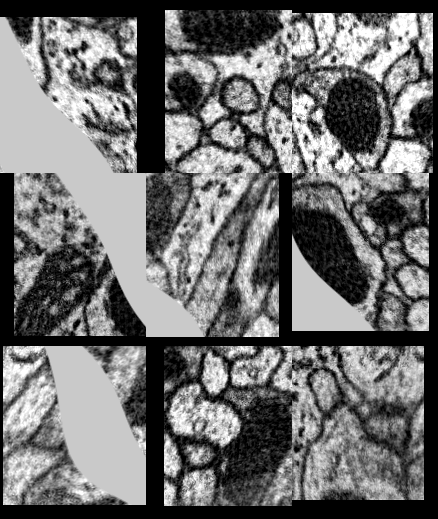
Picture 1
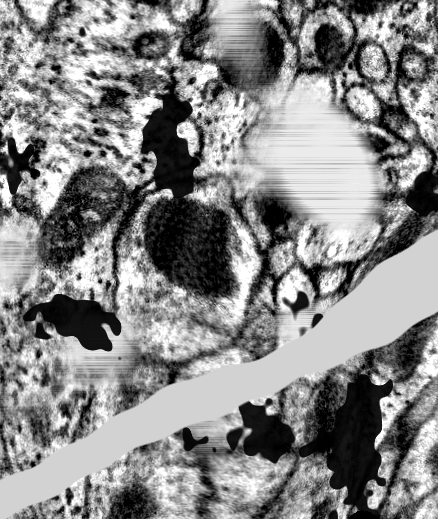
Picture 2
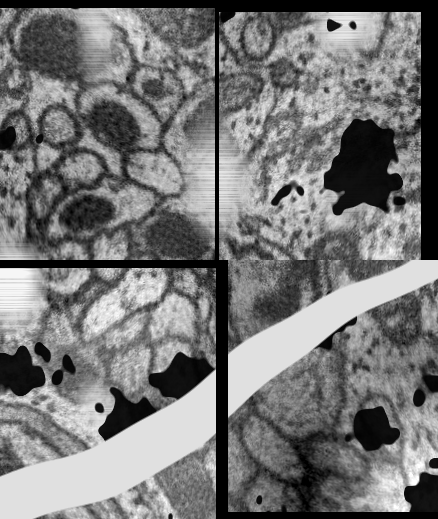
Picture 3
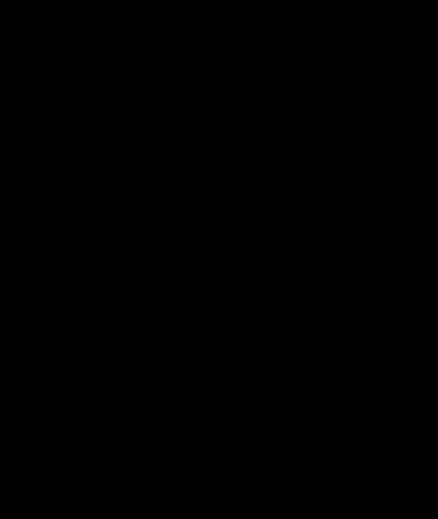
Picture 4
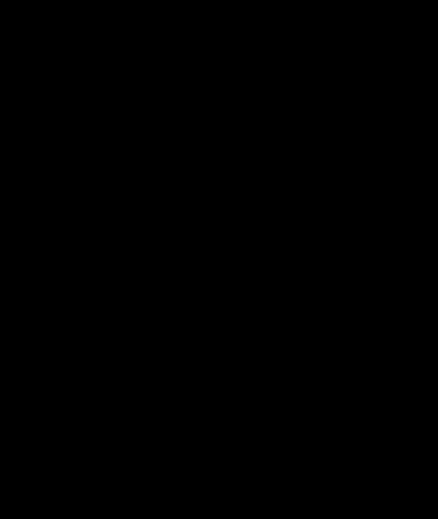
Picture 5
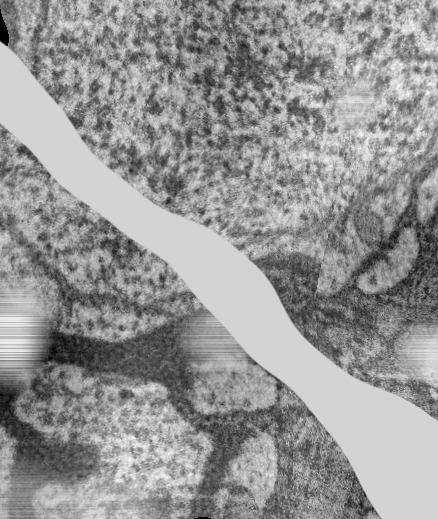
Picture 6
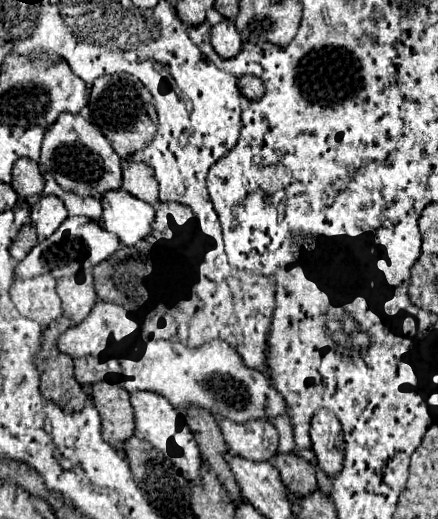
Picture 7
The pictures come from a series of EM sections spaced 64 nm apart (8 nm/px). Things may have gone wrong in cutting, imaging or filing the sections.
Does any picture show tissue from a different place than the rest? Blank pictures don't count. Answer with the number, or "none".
6

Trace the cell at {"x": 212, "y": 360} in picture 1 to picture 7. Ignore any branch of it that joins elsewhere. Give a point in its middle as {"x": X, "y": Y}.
{"x": 78, "y": 293}

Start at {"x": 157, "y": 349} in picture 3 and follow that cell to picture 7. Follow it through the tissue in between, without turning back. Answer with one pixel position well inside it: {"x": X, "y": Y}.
{"x": 155, "y": 420}

